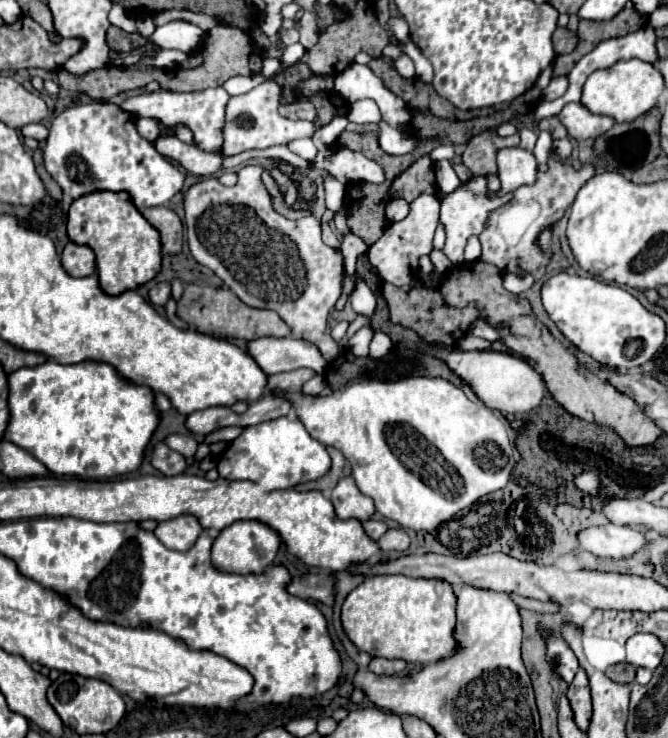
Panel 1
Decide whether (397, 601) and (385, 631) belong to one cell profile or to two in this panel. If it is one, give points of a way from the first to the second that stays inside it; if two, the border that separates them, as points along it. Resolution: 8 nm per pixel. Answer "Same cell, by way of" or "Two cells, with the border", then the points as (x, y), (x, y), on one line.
Same cell, by way of (385, 616)

